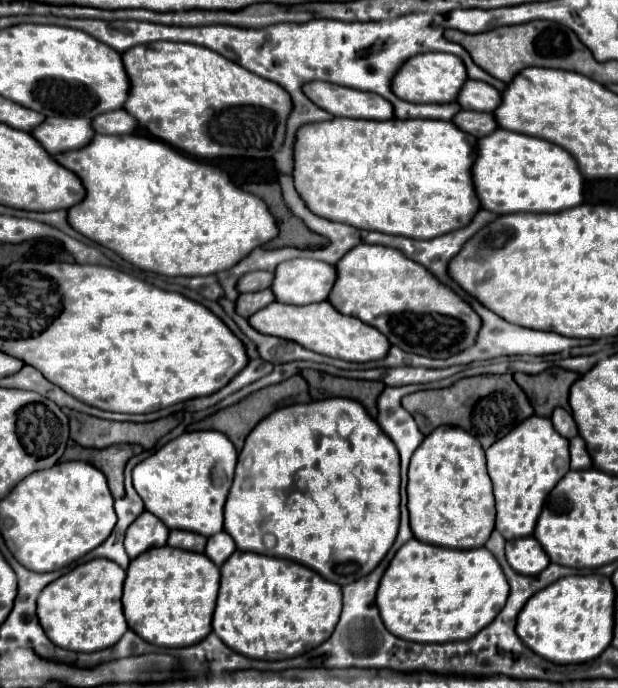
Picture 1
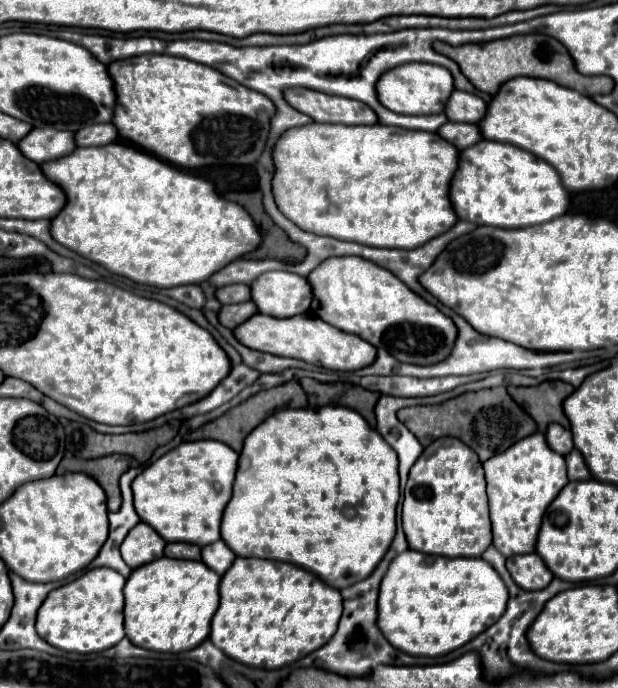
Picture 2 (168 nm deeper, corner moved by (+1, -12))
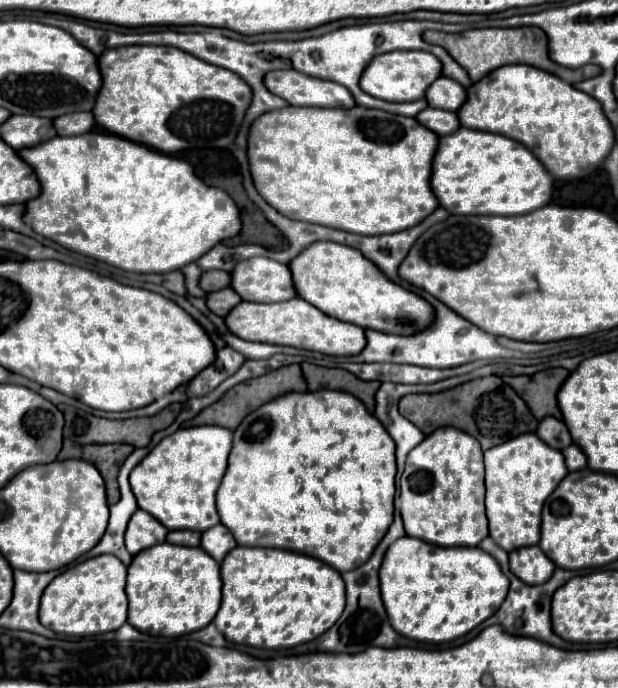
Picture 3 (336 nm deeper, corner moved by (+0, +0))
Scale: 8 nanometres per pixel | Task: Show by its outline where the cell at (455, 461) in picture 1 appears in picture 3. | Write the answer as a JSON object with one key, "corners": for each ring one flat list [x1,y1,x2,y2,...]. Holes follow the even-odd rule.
{"corners":[[448,426,426,436,406,460,406,470,400,478,400,502,400,514,408,536,438,546,478,546,488,536,488,518,484,510,484,462,478,440]]}

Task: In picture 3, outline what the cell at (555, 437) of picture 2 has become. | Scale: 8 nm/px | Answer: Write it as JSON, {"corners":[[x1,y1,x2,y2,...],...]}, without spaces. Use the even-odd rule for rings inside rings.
{"corners":[[546,416,546,418,540,422,536,434,538,434,546,444,550,444,552,448,558,448,558,450,564,450,566,446,572,444,572,436,570,436,566,424,564,424,562,420,554,418,554,416]]}

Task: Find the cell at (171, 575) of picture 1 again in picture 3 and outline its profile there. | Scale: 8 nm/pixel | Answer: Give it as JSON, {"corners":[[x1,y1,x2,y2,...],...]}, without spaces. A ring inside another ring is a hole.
{"corners":[[156,544,152,548,142,550,134,556,132,564,128,566,128,622,138,628,140,632,152,636,182,636,208,626,220,606,220,564,202,552,202,548,186,548,176,544]]}

